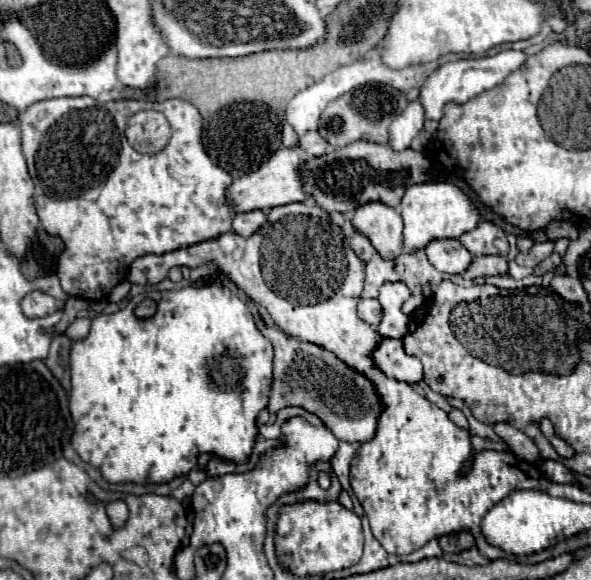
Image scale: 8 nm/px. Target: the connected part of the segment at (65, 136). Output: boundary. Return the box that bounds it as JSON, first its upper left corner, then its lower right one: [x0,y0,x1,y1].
[17,97,235,301]

